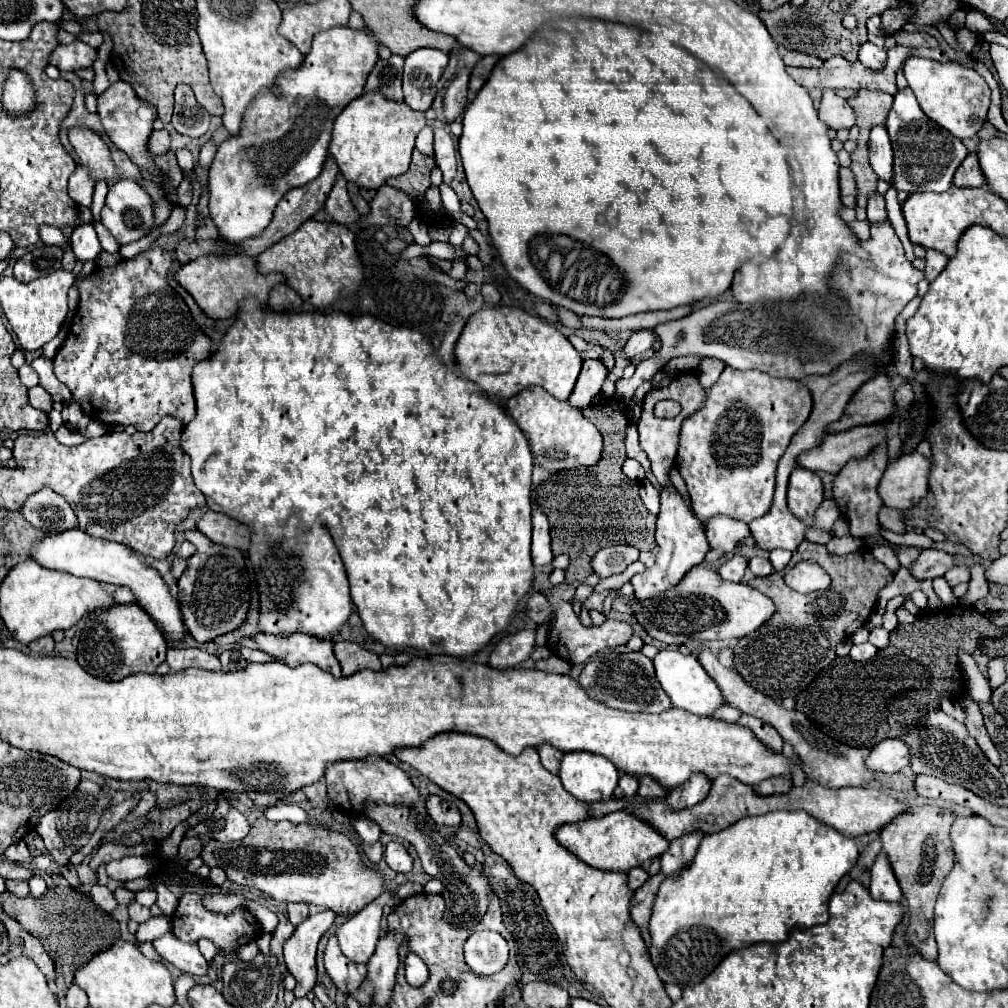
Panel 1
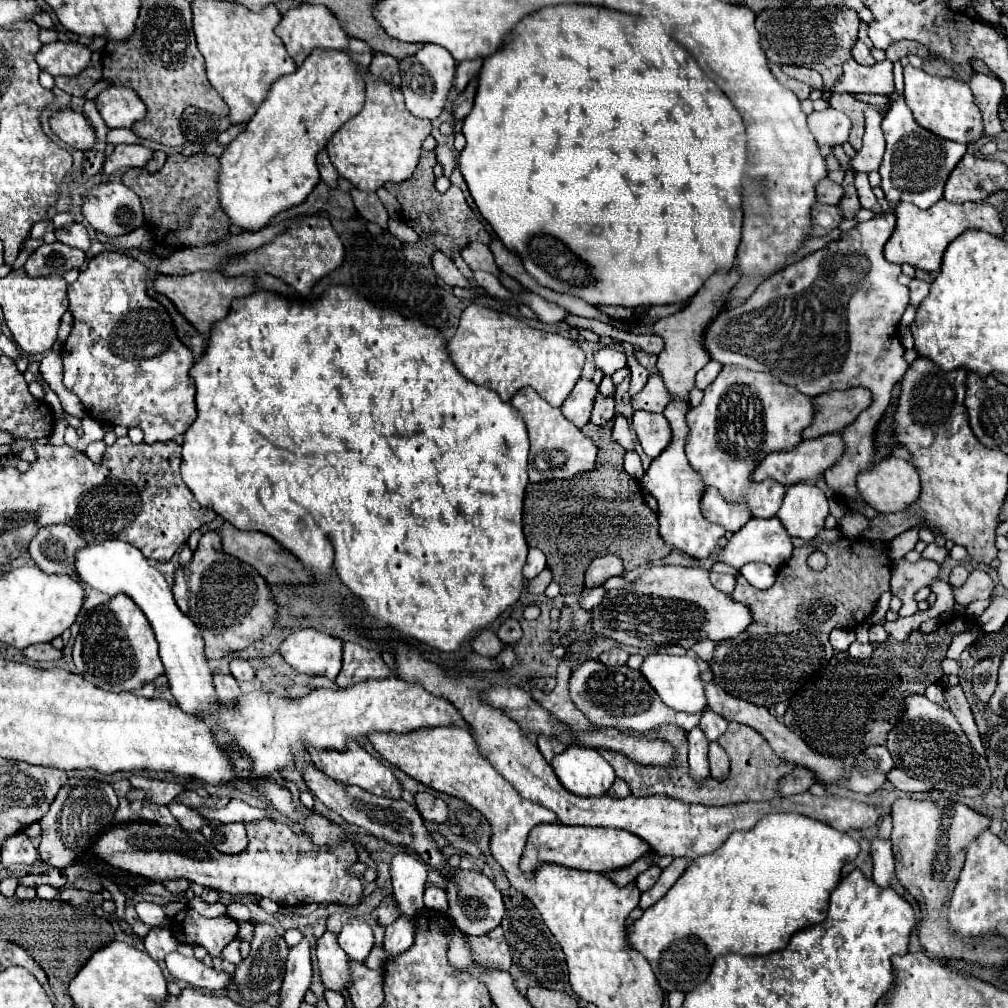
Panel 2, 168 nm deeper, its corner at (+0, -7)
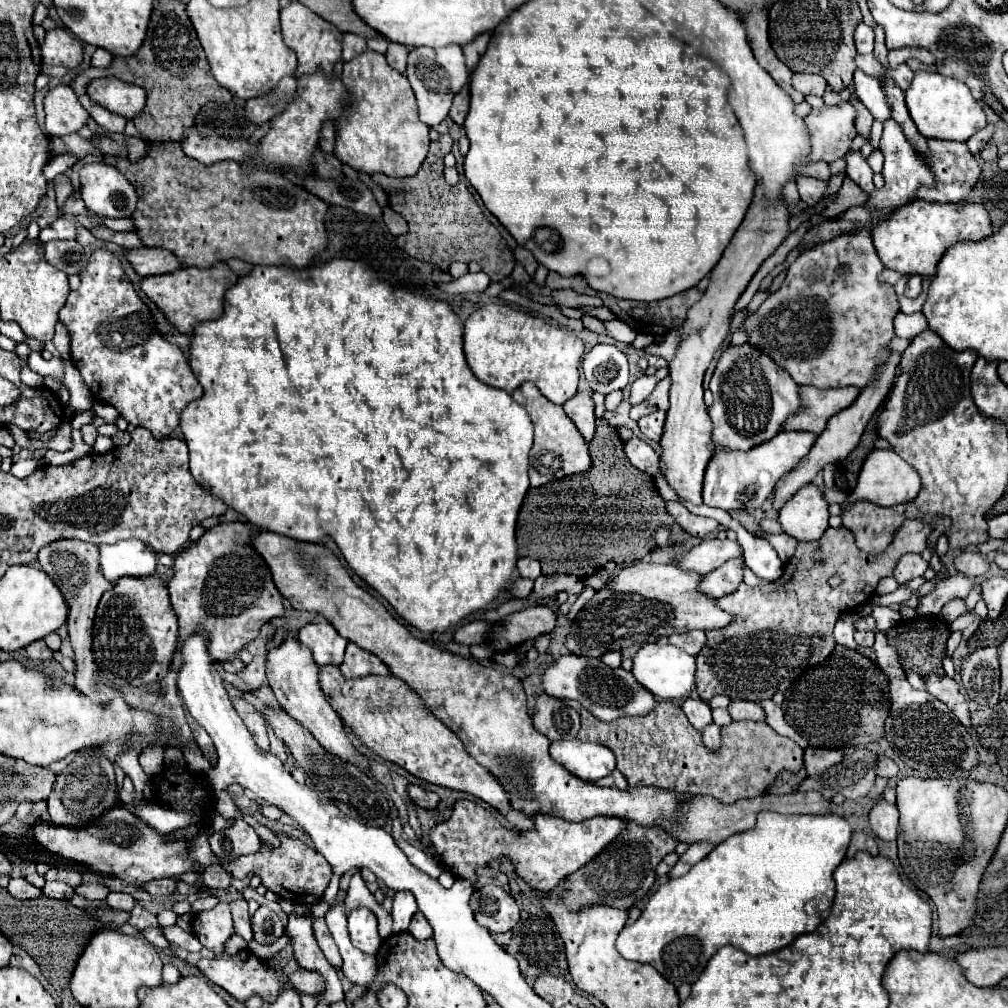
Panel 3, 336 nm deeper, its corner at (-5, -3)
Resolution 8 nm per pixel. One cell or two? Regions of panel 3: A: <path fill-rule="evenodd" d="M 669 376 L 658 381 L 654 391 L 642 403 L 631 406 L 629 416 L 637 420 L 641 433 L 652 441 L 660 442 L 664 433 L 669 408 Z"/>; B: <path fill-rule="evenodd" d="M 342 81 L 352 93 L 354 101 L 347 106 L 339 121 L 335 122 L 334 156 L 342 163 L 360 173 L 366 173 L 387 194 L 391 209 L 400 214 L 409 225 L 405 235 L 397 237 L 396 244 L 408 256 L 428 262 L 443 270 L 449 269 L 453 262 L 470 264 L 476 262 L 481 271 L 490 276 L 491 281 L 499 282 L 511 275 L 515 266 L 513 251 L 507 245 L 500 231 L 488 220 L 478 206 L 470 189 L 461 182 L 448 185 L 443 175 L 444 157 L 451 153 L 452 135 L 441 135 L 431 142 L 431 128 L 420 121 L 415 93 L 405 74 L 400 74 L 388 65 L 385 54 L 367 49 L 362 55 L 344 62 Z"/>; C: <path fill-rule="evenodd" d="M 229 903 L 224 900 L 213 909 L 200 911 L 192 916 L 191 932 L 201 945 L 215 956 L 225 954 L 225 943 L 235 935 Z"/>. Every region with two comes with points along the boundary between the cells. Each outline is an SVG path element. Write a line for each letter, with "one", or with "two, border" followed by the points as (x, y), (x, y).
A: two, border (666, 410), (656, 409), (650, 411), (637, 420)
B: two, border (431, 142), (426, 156), (413, 175), (395, 177), (375, 173), (371, 177)
C: one

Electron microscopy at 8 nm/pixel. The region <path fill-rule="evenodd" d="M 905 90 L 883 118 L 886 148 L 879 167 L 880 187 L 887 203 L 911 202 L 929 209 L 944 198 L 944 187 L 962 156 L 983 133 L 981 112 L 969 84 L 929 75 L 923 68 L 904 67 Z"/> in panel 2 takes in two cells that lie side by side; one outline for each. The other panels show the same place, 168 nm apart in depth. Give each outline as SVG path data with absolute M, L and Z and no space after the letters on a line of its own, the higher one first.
M904 67L905 104L919 126L943 139L971 145L982 137L983 120L969 84L955 78L929 75L923 68Z
M904 97L895 100L883 118L882 130L886 148L879 167L880 187L887 203L911 202L921 209L929 209L944 198L944 187L962 156L970 151L970 145L943 139L918 125Z

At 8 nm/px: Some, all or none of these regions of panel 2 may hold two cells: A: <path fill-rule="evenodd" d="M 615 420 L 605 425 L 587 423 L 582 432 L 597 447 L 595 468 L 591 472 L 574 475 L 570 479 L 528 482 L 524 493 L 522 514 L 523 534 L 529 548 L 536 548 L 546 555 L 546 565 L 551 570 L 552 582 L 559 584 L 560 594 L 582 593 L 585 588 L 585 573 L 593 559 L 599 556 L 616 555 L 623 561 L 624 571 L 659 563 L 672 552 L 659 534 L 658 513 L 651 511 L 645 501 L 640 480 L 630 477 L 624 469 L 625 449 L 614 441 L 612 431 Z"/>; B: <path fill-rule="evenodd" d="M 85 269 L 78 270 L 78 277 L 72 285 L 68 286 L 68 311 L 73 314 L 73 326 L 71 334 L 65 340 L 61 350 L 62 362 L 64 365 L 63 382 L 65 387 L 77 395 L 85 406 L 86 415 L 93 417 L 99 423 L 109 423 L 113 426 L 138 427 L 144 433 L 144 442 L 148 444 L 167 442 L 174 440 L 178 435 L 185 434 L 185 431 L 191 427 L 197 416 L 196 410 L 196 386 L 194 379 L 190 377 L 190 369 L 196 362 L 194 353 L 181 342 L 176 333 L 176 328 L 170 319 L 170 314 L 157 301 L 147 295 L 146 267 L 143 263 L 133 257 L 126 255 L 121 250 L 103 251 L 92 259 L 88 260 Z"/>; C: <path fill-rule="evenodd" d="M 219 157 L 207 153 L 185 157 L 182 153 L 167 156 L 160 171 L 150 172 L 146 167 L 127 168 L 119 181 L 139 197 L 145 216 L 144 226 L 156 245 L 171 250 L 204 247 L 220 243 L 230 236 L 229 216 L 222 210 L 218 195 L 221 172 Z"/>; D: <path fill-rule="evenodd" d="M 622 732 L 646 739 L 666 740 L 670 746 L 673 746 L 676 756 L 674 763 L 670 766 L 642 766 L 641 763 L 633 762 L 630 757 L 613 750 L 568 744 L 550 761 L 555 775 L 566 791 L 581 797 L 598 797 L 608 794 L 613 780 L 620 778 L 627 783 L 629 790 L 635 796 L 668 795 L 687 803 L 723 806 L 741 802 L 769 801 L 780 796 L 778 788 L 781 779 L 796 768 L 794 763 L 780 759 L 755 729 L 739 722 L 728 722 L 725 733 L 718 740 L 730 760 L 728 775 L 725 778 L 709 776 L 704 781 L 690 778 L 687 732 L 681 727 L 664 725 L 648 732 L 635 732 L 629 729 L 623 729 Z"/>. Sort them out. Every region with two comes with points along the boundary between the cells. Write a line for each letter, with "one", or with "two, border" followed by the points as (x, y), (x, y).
A: one
B: one
C: one
D: two, border (595, 750), (610, 764), (616, 777)

